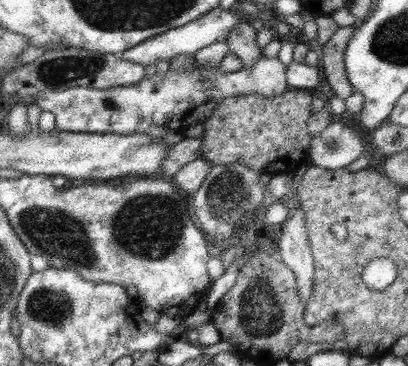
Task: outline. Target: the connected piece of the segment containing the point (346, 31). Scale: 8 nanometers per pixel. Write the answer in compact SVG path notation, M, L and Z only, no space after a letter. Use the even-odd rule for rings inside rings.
M355 25L338 27L330 38L323 44L319 55L318 67L322 68L322 77L328 83L334 97L347 99L353 94L353 89L344 74L344 49L355 31Z

